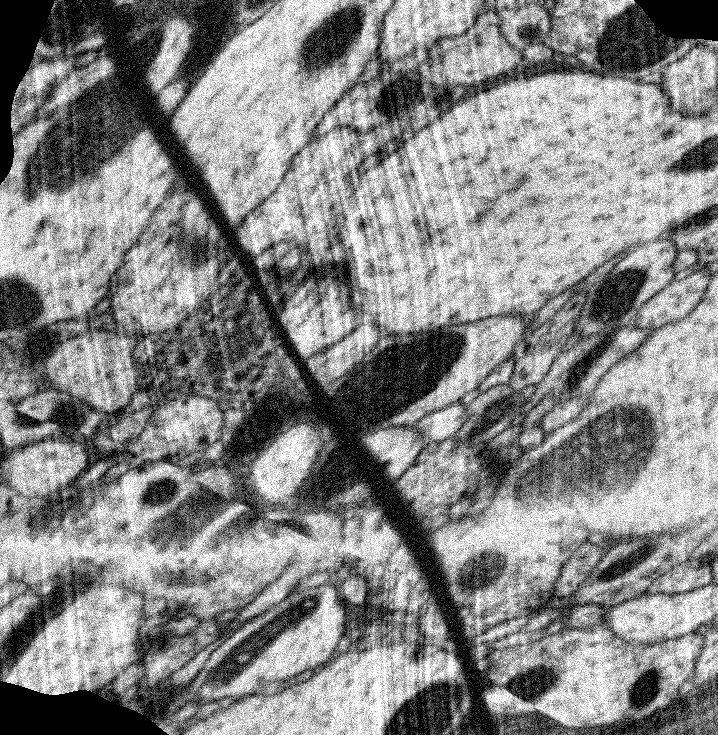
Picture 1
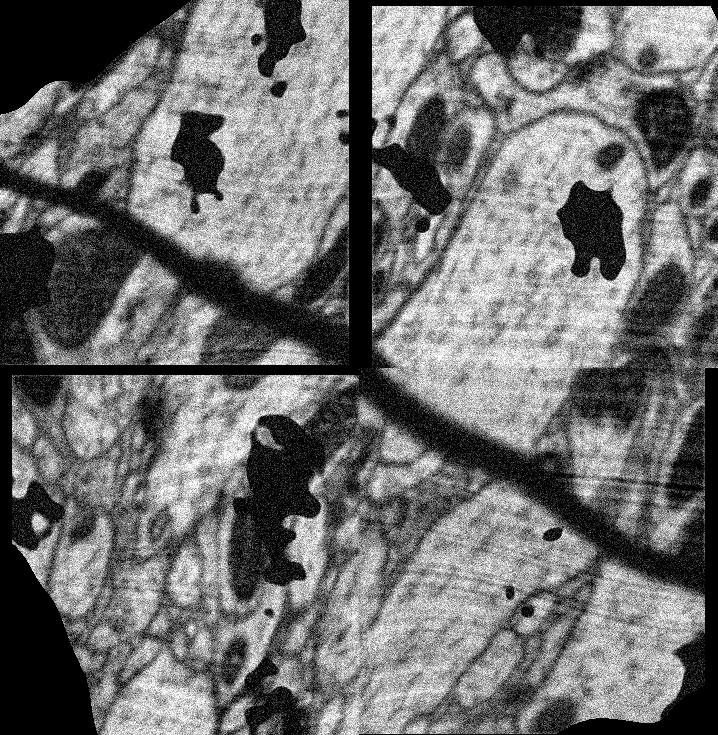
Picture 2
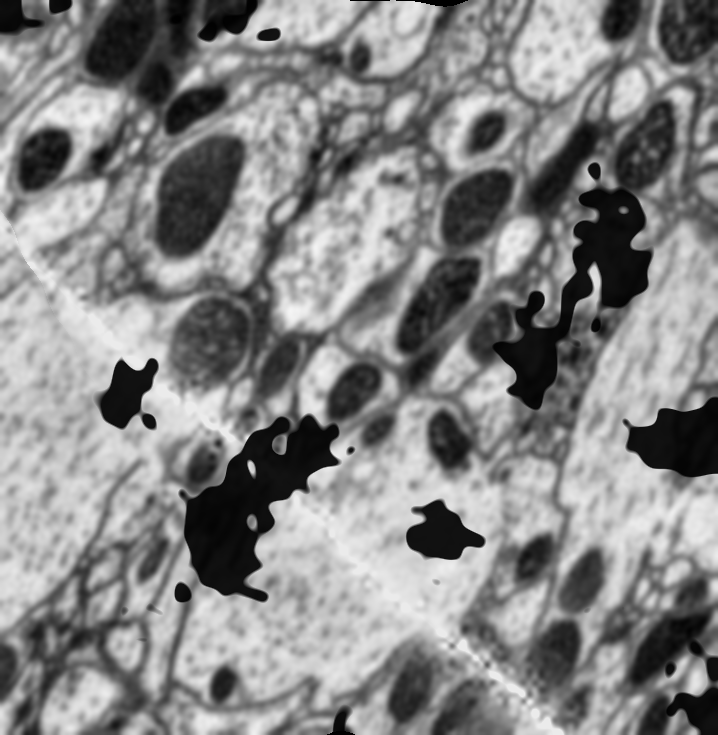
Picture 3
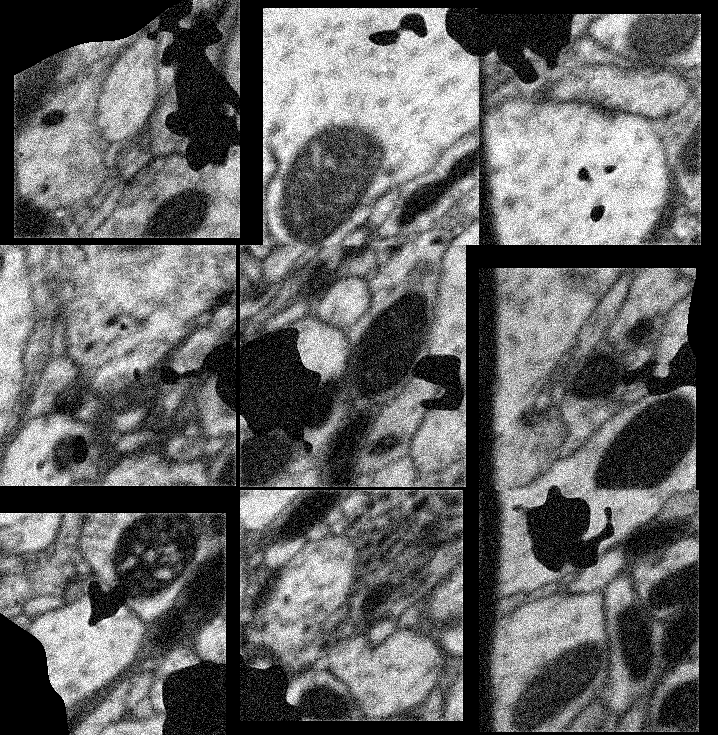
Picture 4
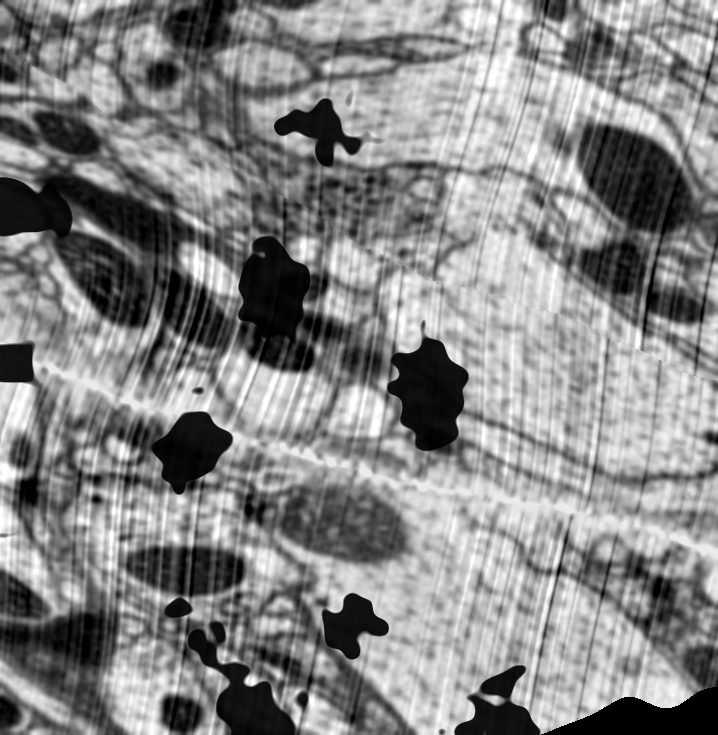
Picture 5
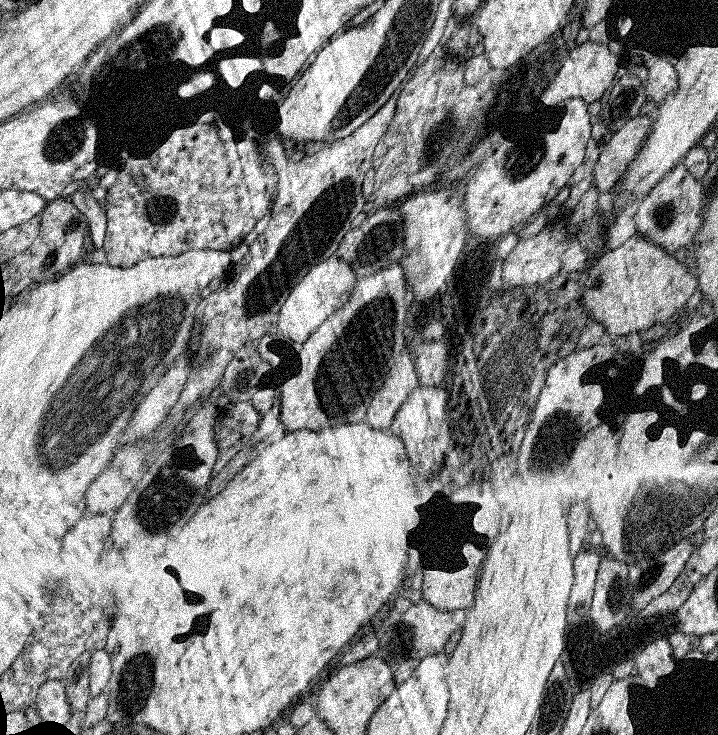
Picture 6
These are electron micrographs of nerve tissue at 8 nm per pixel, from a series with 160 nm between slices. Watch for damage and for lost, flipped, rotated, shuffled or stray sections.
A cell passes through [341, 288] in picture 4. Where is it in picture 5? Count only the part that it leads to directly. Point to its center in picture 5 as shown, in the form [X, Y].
[360, 413]

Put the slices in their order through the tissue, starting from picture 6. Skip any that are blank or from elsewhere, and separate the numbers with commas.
6, 1, 4, 5, 3, 2

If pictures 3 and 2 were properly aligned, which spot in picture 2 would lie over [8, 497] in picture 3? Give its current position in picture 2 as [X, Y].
[334, 6]

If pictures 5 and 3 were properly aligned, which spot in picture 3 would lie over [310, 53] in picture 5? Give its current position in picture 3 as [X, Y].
[705, 383]

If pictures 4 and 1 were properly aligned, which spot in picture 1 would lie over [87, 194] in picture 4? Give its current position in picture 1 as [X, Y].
[491, 660]

